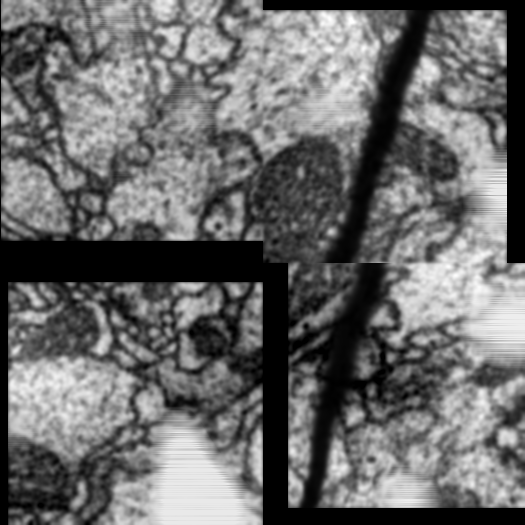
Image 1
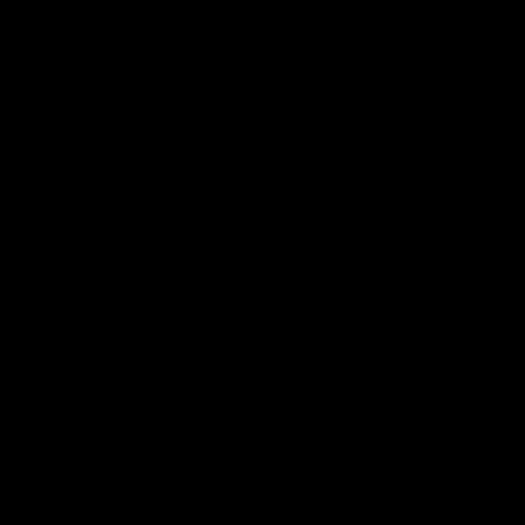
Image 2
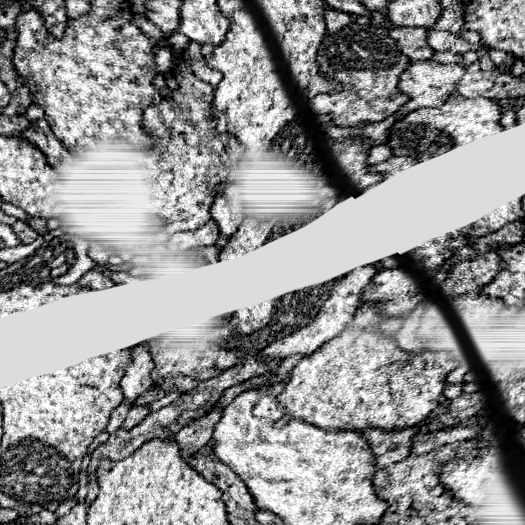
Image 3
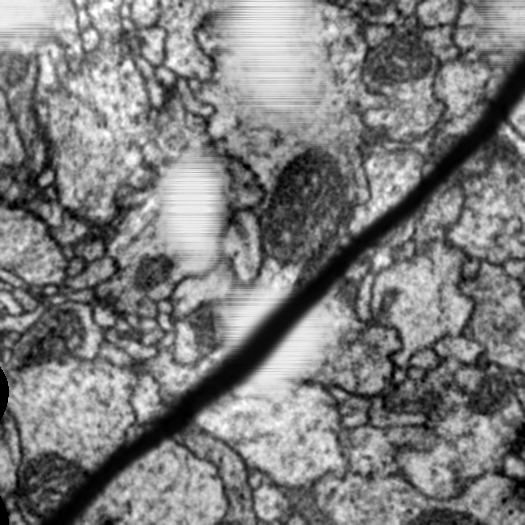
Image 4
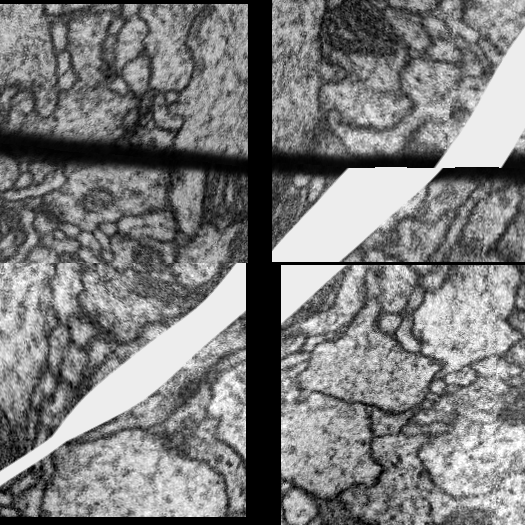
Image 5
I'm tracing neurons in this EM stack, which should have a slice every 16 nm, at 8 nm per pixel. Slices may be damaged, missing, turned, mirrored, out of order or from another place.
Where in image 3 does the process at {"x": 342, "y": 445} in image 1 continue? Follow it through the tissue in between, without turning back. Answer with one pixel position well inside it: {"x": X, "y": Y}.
{"x": 312, "y": 479}

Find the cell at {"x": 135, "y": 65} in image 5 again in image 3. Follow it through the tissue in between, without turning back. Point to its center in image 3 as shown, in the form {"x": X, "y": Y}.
{"x": 163, "y": 10}

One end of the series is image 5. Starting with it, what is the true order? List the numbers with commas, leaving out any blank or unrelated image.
5, 3, 4, 1

